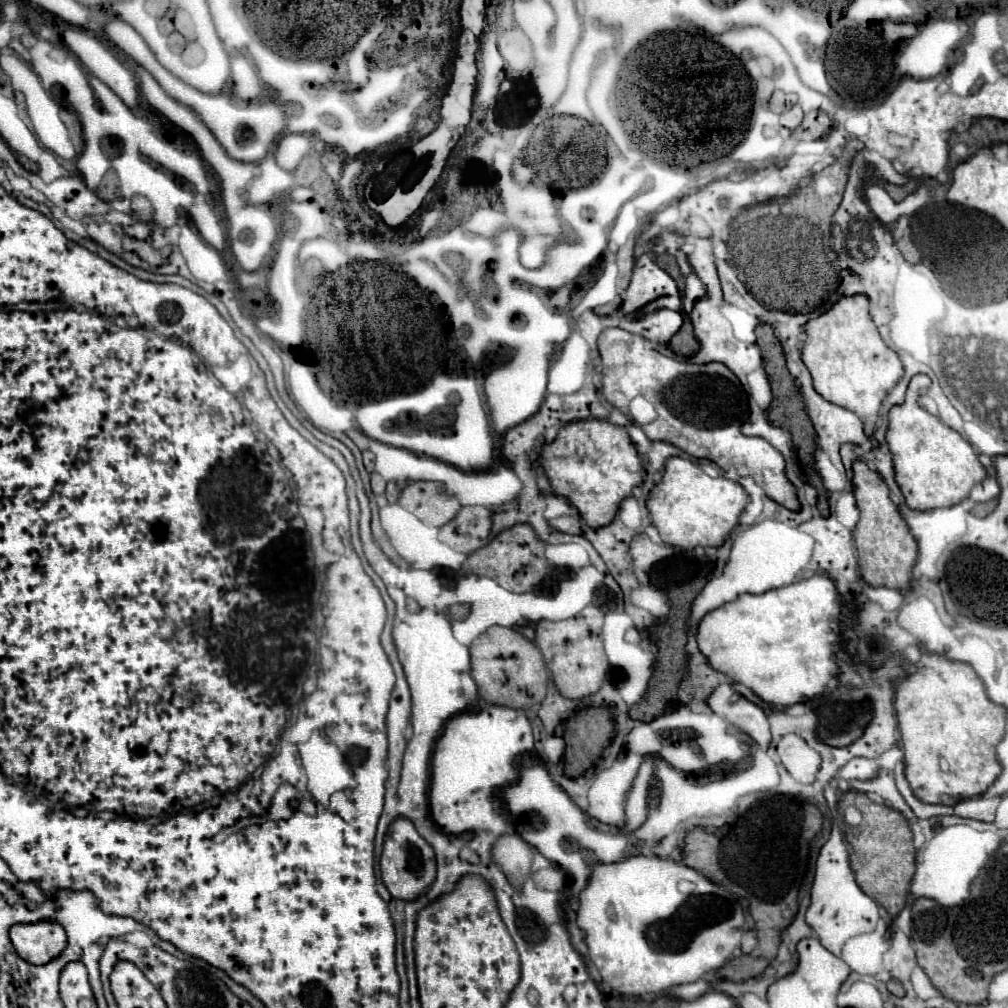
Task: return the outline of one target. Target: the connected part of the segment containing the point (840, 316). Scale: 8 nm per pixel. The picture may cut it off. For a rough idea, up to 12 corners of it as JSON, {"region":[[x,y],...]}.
{"region":[[865,296],[805,322],[801,360],[871,438],[903,376]]}

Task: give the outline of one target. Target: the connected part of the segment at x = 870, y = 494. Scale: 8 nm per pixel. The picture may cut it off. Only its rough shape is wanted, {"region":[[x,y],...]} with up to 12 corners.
{"region":[[853,464],[861,578],[907,590],[917,542],[881,476]]}

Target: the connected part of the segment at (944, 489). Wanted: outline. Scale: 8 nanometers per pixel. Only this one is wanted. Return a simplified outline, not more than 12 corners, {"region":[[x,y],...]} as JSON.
{"region":[[917,402],[889,410],[913,510],[955,506],[987,476],[971,444]]}

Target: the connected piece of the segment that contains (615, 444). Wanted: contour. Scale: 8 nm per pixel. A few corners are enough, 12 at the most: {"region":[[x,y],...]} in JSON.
{"region":[[577,420],[543,444],[553,494],[591,528],[643,480],[625,428]]}

